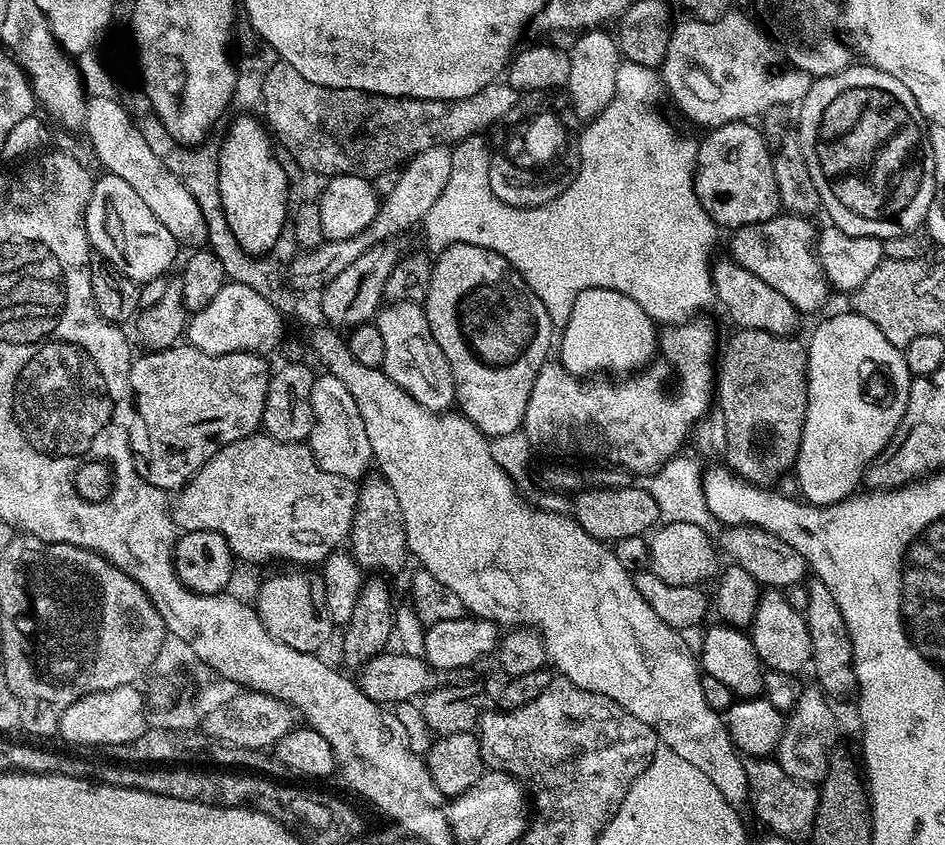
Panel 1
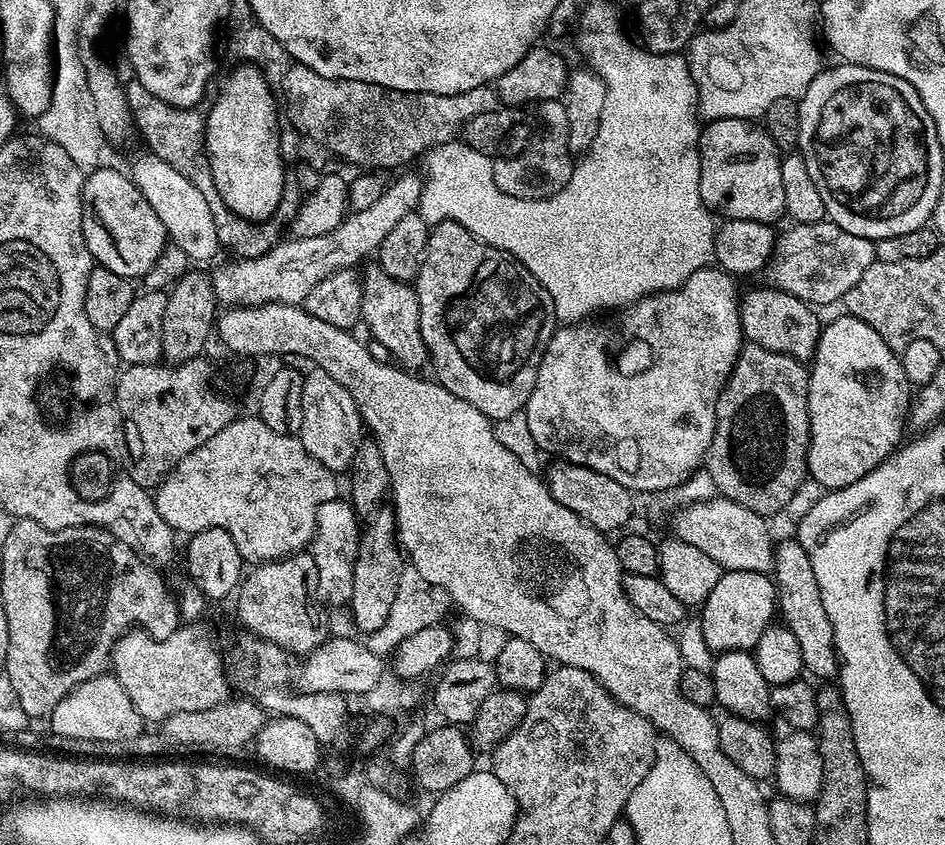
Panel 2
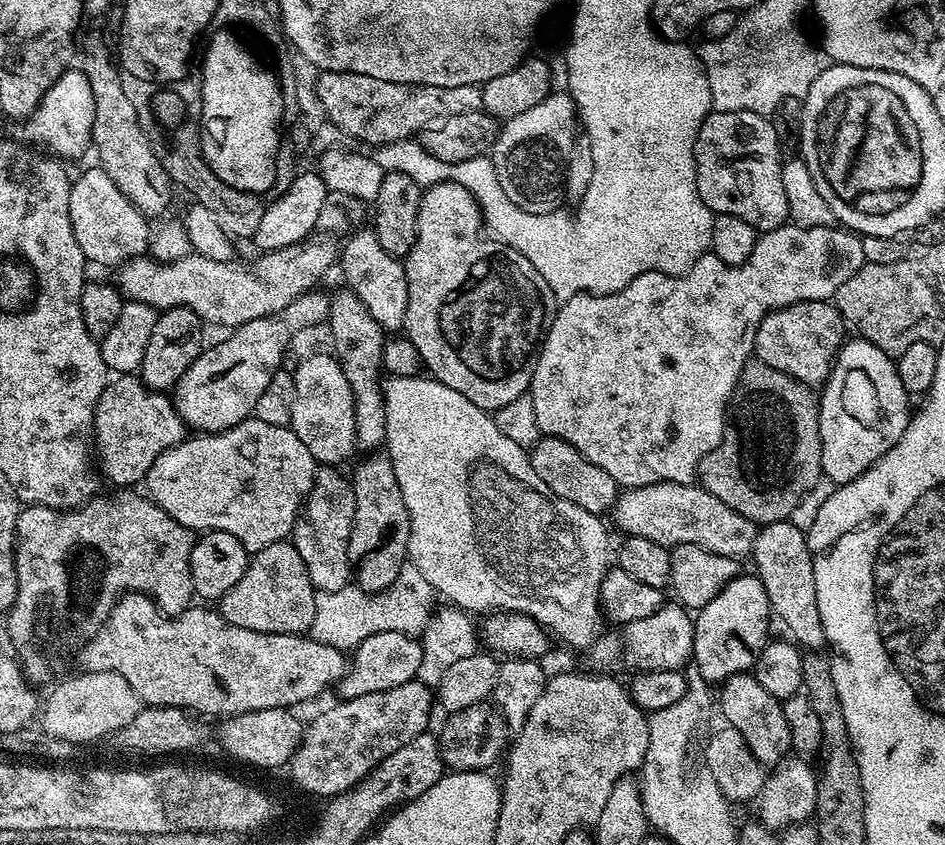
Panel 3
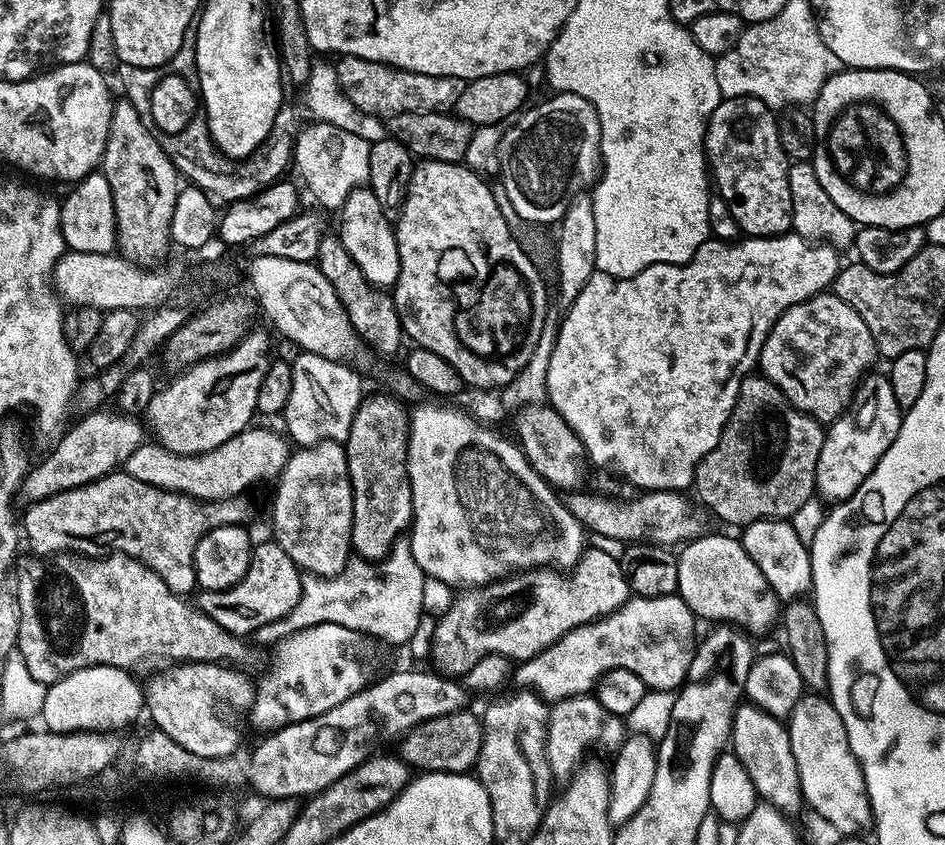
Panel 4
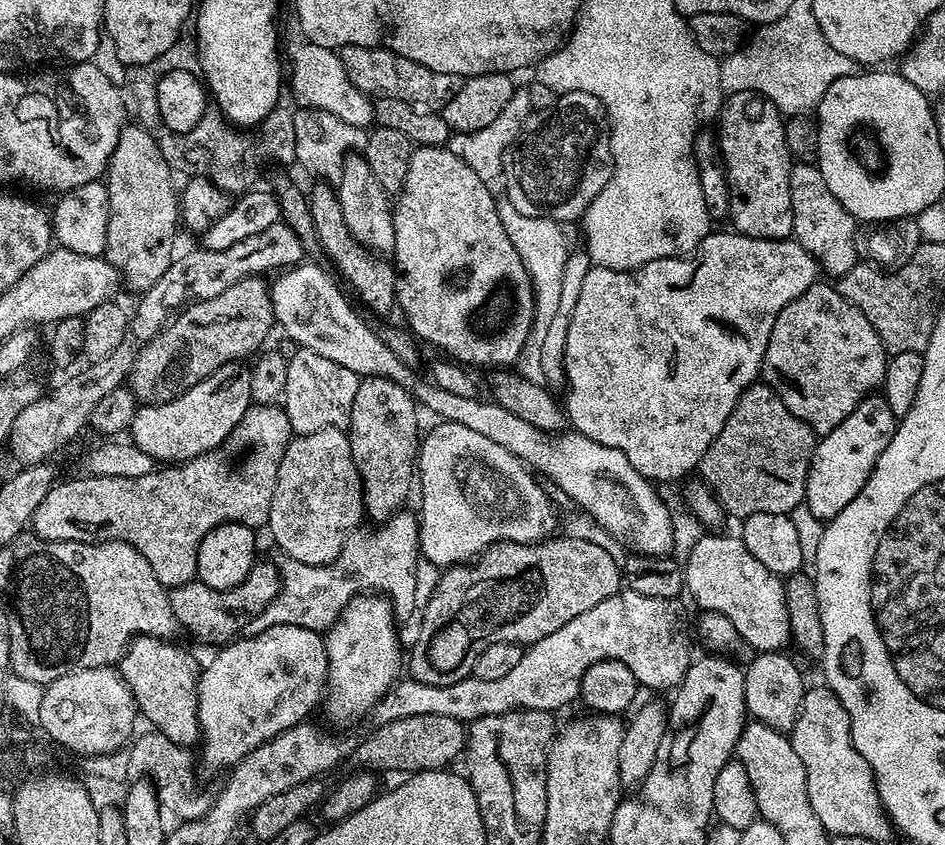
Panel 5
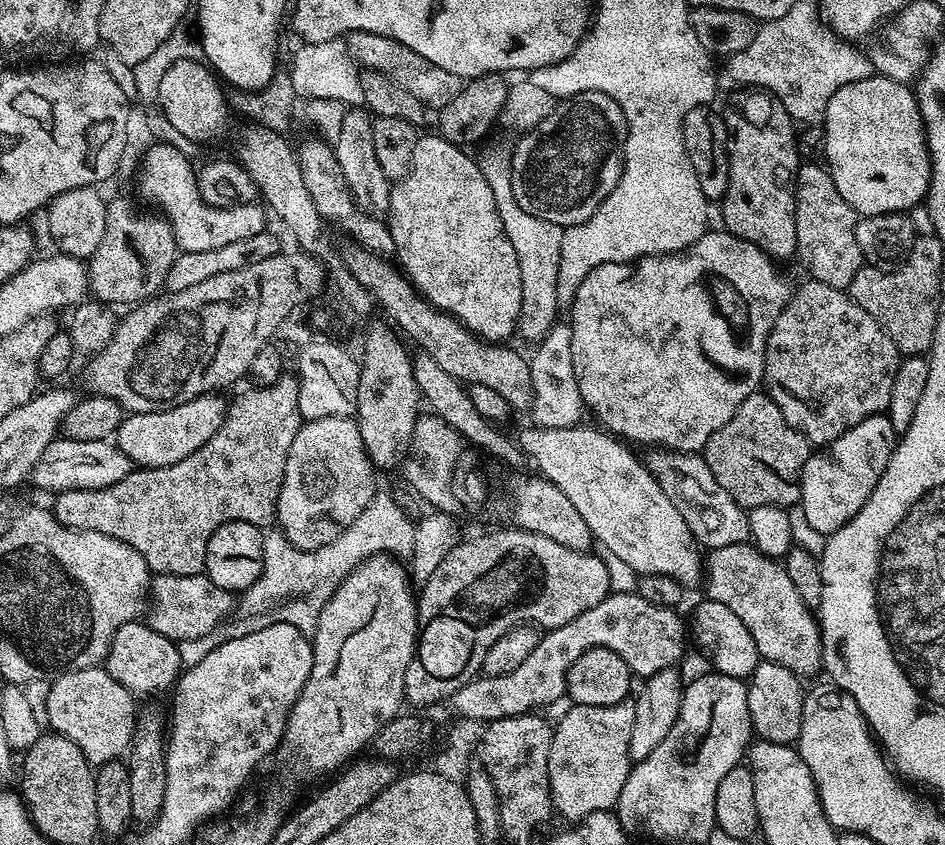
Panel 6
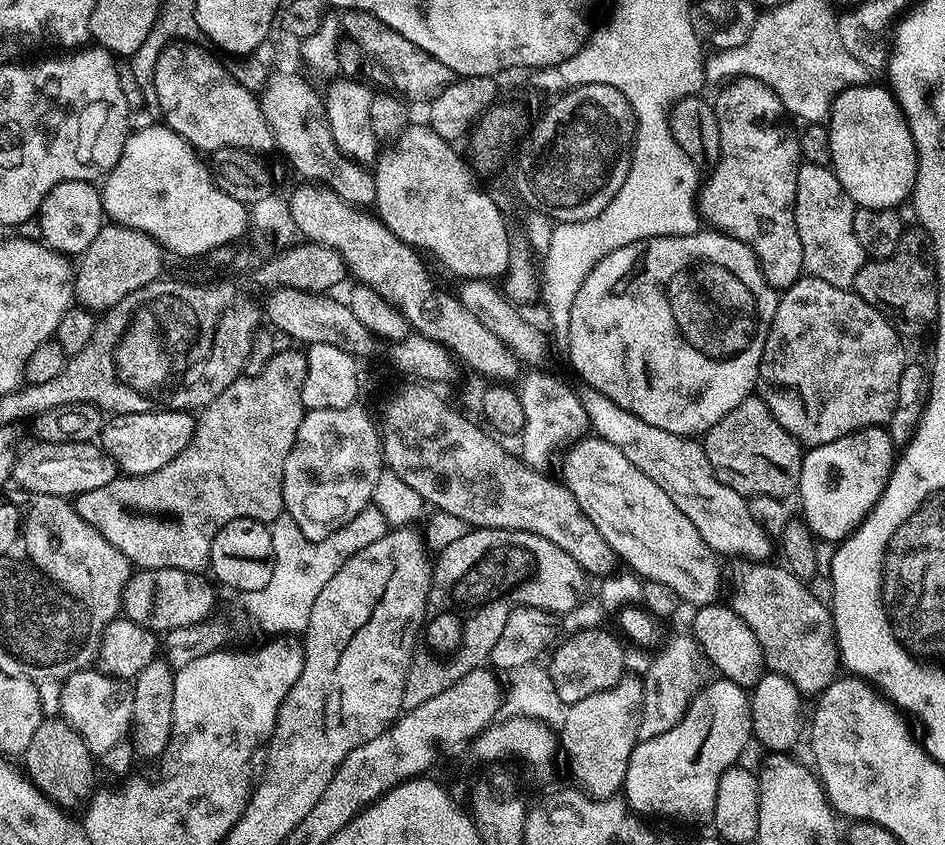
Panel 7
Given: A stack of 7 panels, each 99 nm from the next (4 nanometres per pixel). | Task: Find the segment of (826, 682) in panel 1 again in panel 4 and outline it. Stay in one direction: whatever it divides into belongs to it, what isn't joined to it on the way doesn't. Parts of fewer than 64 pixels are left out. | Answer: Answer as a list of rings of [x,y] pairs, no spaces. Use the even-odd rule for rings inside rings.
[[[787,519],[759,520],[743,529],[742,543],[746,554],[754,558],[758,570],[770,582],[774,594],[781,601],[787,602],[804,598],[812,590],[812,553],[809,545],[791,528]]]

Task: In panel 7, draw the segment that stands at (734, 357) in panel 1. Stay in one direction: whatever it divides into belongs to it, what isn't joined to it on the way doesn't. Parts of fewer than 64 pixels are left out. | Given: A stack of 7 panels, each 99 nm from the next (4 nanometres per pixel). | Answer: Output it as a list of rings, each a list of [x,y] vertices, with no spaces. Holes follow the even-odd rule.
[[[759,395],[748,396],[730,414],[726,414],[708,432],[703,433],[704,453],[714,474],[730,490],[745,498],[779,496],[788,498],[800,487],[802,446],[790,433],[782,430],[778,418],[770,414],[770,406]]]

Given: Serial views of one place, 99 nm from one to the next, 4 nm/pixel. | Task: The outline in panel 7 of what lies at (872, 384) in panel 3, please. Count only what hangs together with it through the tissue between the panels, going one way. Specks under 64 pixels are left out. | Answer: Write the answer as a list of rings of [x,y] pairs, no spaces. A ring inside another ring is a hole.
[[[887,427],[864,428],[860,432],[854,432],[850,436],[843,436],[834,442],[826,442],[817,448],[807,449],[803,453],[804,461],[800,471],[800,487],[798,497],[804,507],[802,519],[821,541],[833,540],[839,542],[848,539],[856,531],[862,521],[868,517],[868,513],[876,503],[880,501],[880,495],[884,493],[884,487],[892,477],[892,465],[894,463],[894,445]]]

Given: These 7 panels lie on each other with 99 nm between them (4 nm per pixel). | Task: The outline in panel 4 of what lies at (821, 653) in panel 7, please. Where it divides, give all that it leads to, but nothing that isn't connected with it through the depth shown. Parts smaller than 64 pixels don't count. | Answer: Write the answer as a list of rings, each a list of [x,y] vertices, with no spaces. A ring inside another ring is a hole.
[[[700,535],[679,549],[676,592],[701,621],[733,622],[749,633],[766,631],[778,620],[778,598],[770,582],[737,537],[710,535]]]

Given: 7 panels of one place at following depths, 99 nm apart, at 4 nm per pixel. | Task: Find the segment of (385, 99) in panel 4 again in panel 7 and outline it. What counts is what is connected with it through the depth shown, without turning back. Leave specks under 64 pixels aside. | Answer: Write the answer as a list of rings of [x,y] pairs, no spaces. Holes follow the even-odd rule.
[[[345,11],[343,13],[343,35],[347,39],[358,42],[365,57],[382,65],[389,74],[391,87],[405,101],[412,104],[431,104],[434,98],[438,98],[438,94],[442,94],[442,90],[446,90],[446,86],[450,86],[458,78],[456,72],[450,70],[450,66],[438,62],[438,58],[426,54],[426,50],[402,38],[398,30],[386,26],[386,22],[382,22],[369,12]]]

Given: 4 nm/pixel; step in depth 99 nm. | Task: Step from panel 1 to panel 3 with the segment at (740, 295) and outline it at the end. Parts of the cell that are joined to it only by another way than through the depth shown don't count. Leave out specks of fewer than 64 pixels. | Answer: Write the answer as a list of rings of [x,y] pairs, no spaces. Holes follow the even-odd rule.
[[[811,300],[791,304],[788,308],[769,312],[768,317],[760,323],[754,356],[755,359],[766,362],[766,366],[774,366],[774,370],[790,374],[790,378],[798,382],[809,386],[823,386],[828,383],[836,354],[845,343],[844,331],[846,325],[835,303]]]

